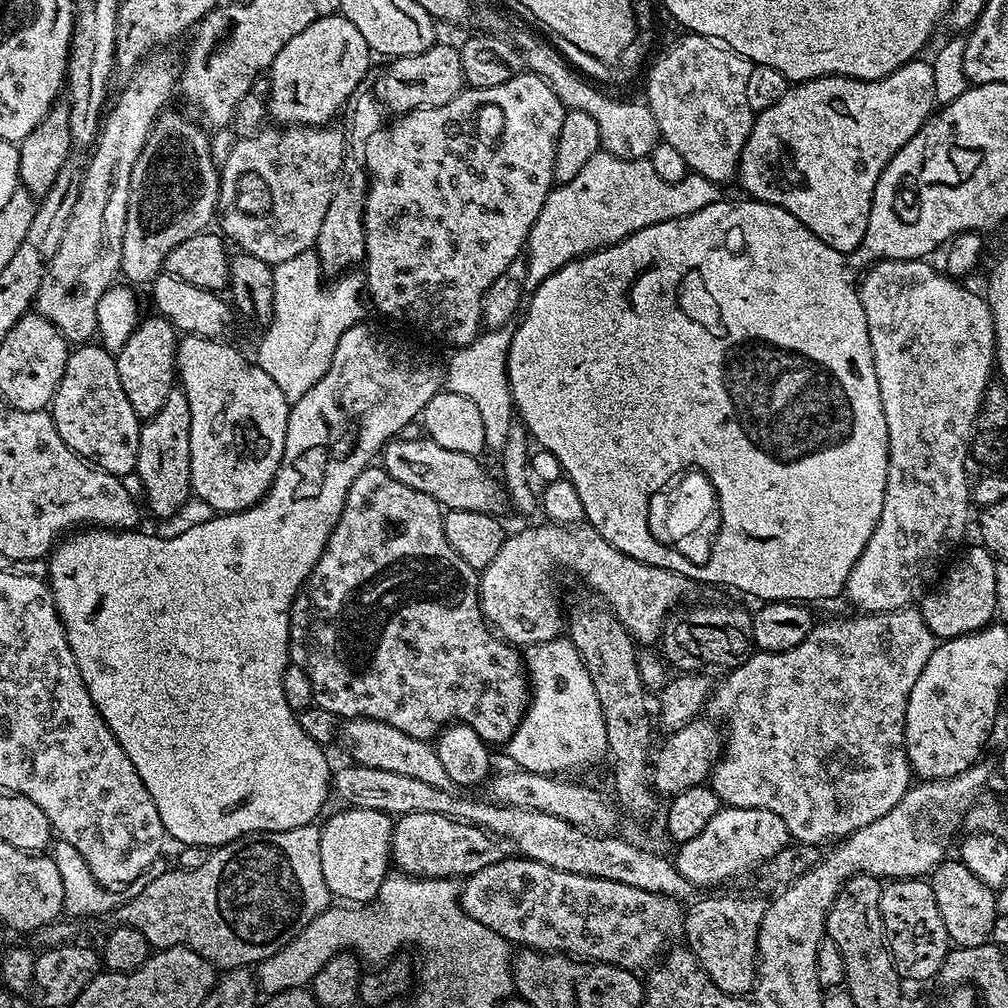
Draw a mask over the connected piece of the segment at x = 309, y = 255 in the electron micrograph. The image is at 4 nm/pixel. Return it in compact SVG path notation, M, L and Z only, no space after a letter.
M312 250L286 258L286 262L273 267L272 273L272 320L263 329L264 337L256 348L254 360L262 370L266 370L266 374L270 374L270 378L274 378L278 390L282 390L284 397L291 402L302 398L302 394L306 394L306 390L310 390L326 370L330 370L338 338L342 338L350 326L365 319L362 297L366 292L366 281L359 271L352 270L333 279L336 280L333 284L323 284L320 281L320 259Z

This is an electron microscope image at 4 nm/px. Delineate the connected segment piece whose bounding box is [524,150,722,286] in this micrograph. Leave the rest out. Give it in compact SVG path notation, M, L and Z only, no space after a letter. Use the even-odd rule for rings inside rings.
M599 150L570 182L557 183L549 192L528 235L524 284L540 284L571 260L609 248L646 226L694 214L720 199L721 185L705 176L685 174L682 182L671 184L658 178L651 159L623 160Z

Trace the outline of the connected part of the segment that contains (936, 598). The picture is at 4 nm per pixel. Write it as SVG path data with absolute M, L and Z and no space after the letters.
M972 548L945 576L943 573L939 577L935 586L929 587L920 597L918 607L922 618L928 629L941 641L952 640L956 636L970 636L979 628L986 628L993 623L997 615L996 563L996 557L987 548Z

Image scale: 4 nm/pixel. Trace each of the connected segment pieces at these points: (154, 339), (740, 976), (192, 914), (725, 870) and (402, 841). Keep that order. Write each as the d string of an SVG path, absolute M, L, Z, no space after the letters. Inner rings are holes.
M152 314L149 320L148 317L141 319L134 334L130 334L126 346L122 346L122 350L115 353L122 390L130 401L130 406L134 406L134 414L142 422L154 418L154 414L162 410L166 398L170 398L170 394L177 387L177 343L178 333L175 326L167 318Z
M708 896L705 900L700 899L693 899L684 914L682 936L688 939L686 947L696 955L702 970L706 970L710 982L714 982L718 990L731 996L743 997L753 991L756 982L756 943L764 917L765 901L760 901L756 896Z
M315 823L285 832L249 832L209 851L206 862L198 870L175 870L156 876L141 892L136 892L114 912L115 923L138 930L153 949L182 946L194 950L217 969L248 968L278 954L319 912L330 906L330 893L322 874L319 857L321 829Z
M724 806L718 814L714 814L714 818L710 818L706 830L702 830L698 838L690 838L690 842L675 849L677 852L676 856L674 855L674 863L682 878L696 885L697 889L708 890L704 888L738 875L743 868L748 868L751 864L767 862L771 856L789 847L789 844L786 822L782 822L778 814L761 808Z
M406 814L395 821L392 829L391 863L405 876L419 876L425 880L467 878L478 870L486 870L494 862L505 859L506 848L486 830L473 824L451 820L442 814Z

